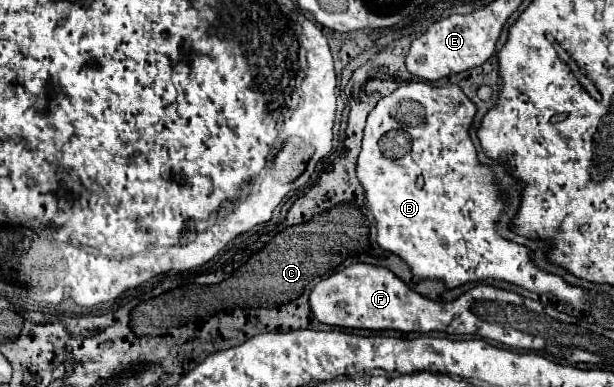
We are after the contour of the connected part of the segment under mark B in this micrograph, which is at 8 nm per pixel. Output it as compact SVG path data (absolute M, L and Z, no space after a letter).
M405 83L401 85L399 89L395 89L391 95L387 97L381 97L379 103L375 105L375 109L369 113L367 117L367 125L365 125L365 133L363 133L363 151L359 153L359 161L357 161L357 177L365 189L365 197L367 197L367 207L371 209L371 213L375 215L377 219L377 243L399 255L403 261L409 263L411 271L419 277L427 277L427 279L441 279L445 281L445 285L449 289L453 287L459 287L463 283L473 283L473 281L481 281L481 279L503 279L507 283L515 283L527 291L533 291L533 293L553 293L561 299L565 299L567 303L573 303L577 309L587 309L589 305L589 295L585 289L581 287L571 287L567 285L561 277L557 275L551 275L551 273L545 273L545 271L539 271L531 259L529 259L529 249L525 249L523 245L517 245L517 243L511 243L511 241L505 241L503 237L497 235L495 231L495 221L497 217L503 213L503 207L505 207L505 201L499 199L499 193L497 193L497 187L493 185L493 173L491 169L487 167L481 167L477 163L477 151L473 147L473 141L469 137L469 129L471 123L473 123L473 115L475 115L475 105L467 99L467 95L457 87L457 85L443 85L443 87L431 87L429 83Z

